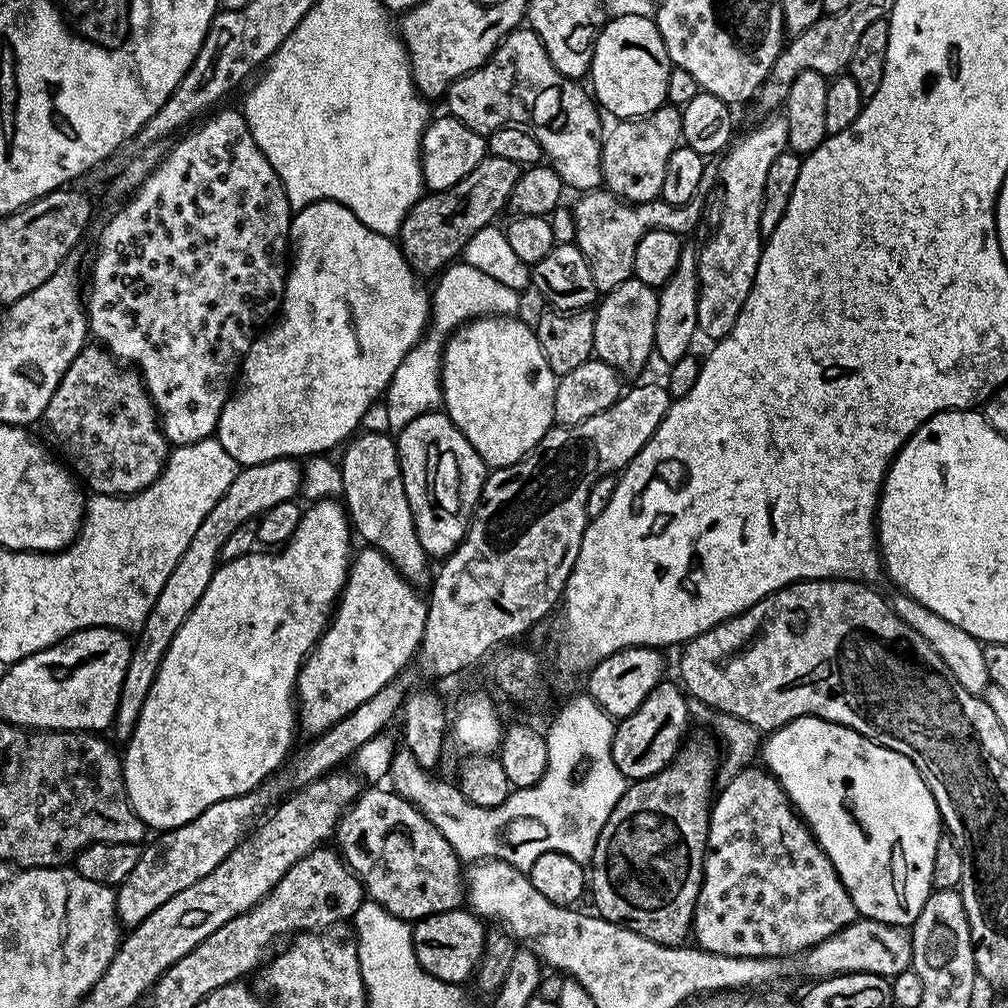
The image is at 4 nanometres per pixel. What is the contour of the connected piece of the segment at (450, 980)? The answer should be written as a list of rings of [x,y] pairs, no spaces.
[[[463,907],[439,912],[412,924],[414,954],[426,974],[447,984],[463,985],[473,979],[476,967],[484,956],[484,933],[486,924],[481,917]]]

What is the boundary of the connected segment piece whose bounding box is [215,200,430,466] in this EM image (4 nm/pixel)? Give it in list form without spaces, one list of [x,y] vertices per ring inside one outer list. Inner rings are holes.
[[[315,200],[313,204],[307,204],[305,208],[299,209],[292,217],[290,267],[284,282],[280,324],[273,323],[267,331],[257,336],[256,341],[250,346],[250,350],[244,355],[244,361],[240,364],[238,390],[233,391],[220,411],[220,421],[215,435],[222,442],[222,446],[226,446],[226,454],[233,456],[237,465],[247,466],[277,460],[283,456],[307,458],[317,454],[328,454],[335,444],[343,445],[361,427],[361,420],[367,408],[379,401],[388,391],[388,384],[394,378],[394,370],[398,370],[398,362],[402,362],[402,358],[406,358],[408,351],[425,335],[430,319],[430,292],[416,280],[419,280],[417,273],[413,272],[408,259],[400,251],[399,243],[391,236],[383,236],[367,228],[346,206],[333,200]]]

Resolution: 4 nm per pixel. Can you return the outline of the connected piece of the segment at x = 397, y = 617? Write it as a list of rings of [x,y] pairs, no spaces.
[[[362,548],[351,557],[348,580],[328,627],[317,640],[316,647],[304,657],[296,676],[294,700],[298,705],[298,724],[308,731],[309,737],[319,736],[329,726],[358,710],[362,702],[374,698],[382,686],[397,679],[411,660],[413,663],[426,630],[428,606],[425,597],[416,593],[419,592],[417,585],[406,579],[378,549]]]

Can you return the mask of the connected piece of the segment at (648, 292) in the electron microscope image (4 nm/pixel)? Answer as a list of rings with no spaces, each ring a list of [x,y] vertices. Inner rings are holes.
[[[635,278],[622,282],[613,292],[607,293],[599,301],[594,315],[595,359],[609,364],[621,377],[636,376],[644,368],[648,359],[653,359],[654,322],[658,322],[657,289],[646,286],[646,282]]]

